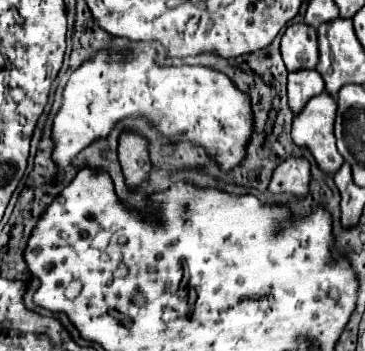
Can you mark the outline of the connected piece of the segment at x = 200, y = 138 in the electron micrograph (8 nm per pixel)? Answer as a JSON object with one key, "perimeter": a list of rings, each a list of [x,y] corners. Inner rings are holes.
{"perimeter":[[[102,49],[88,61],[84,61],[68,79],[64,93],[62,93],[62,107],[58,109],[52,125],[52,161],[58,167],[58,175],[54,183],[60,183],[66,169],[72,165],[72,159],[92,145],[98,139],[110,135],[112,127],[128,117],[142,117],[152,123],[156,133],[166,139],[170,145],[178,143],[194,143],[202,147],[222,171],[232,171],[246,159],[246,145],[254,131],[254,113],[250,105],[250,95],[240,91],[234,81],[212,69],[202,65],[158,65],[156,63],[156,49],[146,49],[140,53],[134,51],[112,51]]]}

